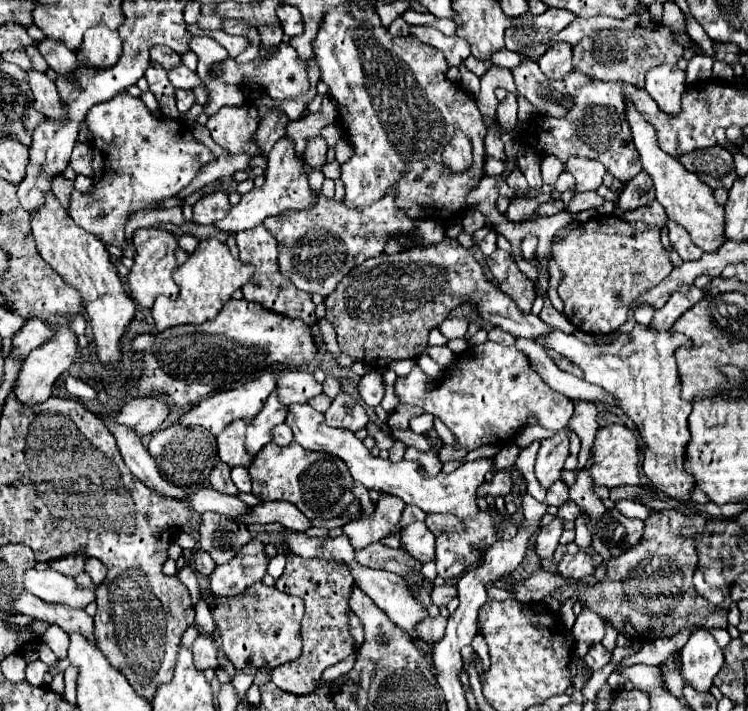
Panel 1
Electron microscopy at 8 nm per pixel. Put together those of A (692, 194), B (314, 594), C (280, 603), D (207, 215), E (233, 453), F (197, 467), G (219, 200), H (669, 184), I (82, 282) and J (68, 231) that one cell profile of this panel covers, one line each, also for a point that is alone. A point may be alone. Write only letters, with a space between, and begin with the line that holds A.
A H
B
C
D G
E
F
I J

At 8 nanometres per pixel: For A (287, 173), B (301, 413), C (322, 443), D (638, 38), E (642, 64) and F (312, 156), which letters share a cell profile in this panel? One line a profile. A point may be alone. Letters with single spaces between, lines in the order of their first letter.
A
B C
D E
F

